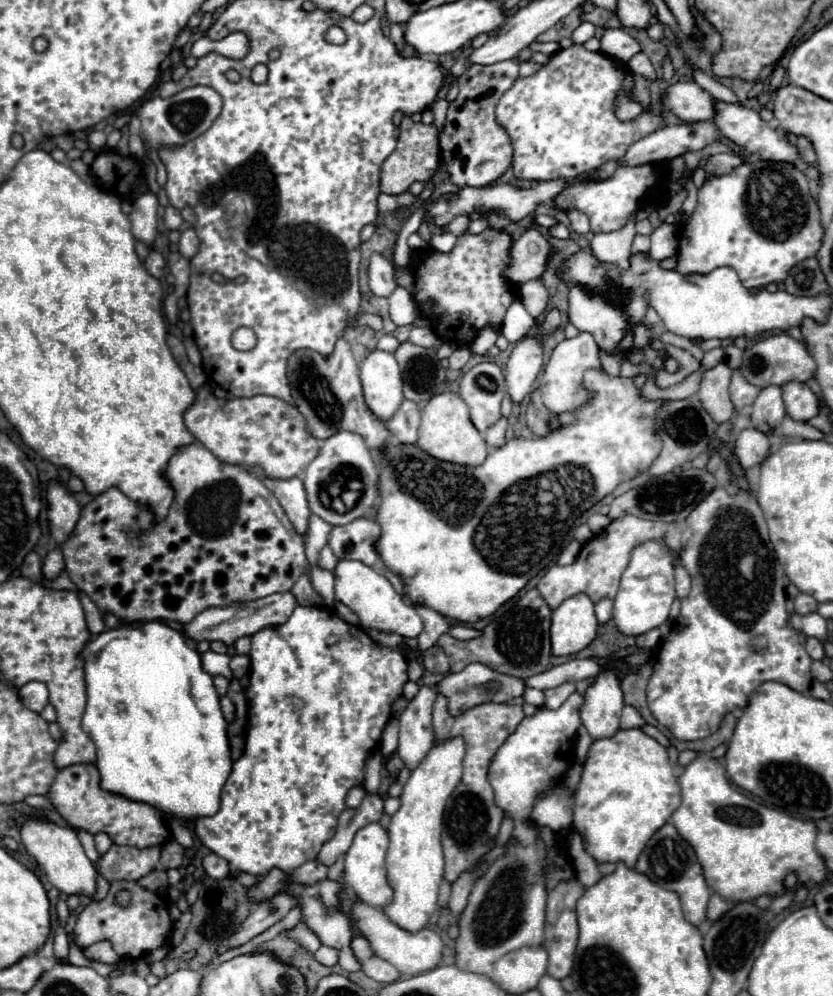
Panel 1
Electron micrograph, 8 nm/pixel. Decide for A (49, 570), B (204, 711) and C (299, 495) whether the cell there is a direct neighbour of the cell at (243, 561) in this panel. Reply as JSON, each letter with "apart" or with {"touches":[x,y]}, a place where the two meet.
{"A":{"touches":[63,557]},"B":{"touches":[154,619]},"C":{"touches":[281,507]}}

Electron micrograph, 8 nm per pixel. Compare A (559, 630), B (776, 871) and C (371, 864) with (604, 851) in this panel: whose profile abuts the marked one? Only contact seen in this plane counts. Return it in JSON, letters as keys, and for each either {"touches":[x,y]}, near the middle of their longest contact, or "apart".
{"A":"apart","B":{"touches":[680,800]},"C":"apart"}

